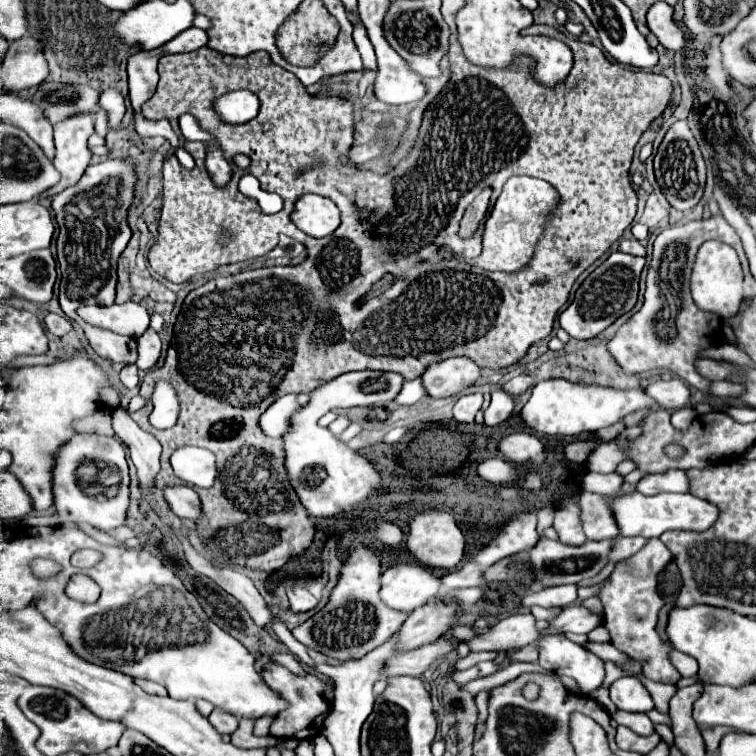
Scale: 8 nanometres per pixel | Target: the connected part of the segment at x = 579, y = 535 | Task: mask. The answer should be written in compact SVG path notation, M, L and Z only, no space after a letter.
M568 506L564 510L558 510L554 516L554 530L558 532L558 542L562 544L580 546L586 542L578 518L578 506Z

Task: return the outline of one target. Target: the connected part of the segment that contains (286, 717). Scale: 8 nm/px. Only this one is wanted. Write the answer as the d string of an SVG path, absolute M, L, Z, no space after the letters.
M268 662L262 670L262 678L264 682L274 688L276 692L280 692L288 702L290 702L290 708L286 708L284 712L280 712L272 726L270 726L270 734L276 736L276 738L314 738L316 730L322 728L322 722L324 718L328 716L328 702L324 698L324 680L314 676L314 674L306 674L306 676L296 676L292 674L290 670L286 670L284 666L276 664L276 662Z

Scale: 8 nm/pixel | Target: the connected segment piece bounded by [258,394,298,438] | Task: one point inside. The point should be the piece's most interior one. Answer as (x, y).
(274, 421)

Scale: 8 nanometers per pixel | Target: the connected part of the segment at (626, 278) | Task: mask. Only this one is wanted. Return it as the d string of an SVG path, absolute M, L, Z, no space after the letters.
M612 252L576 290L574 302L558 316L560 326L576 340L588 340L588 338L598 336L616 318L620 318L624 312L630 312L632 306L636 304L638 280L640 280L640 272L644 264L646 264L646 258Z

